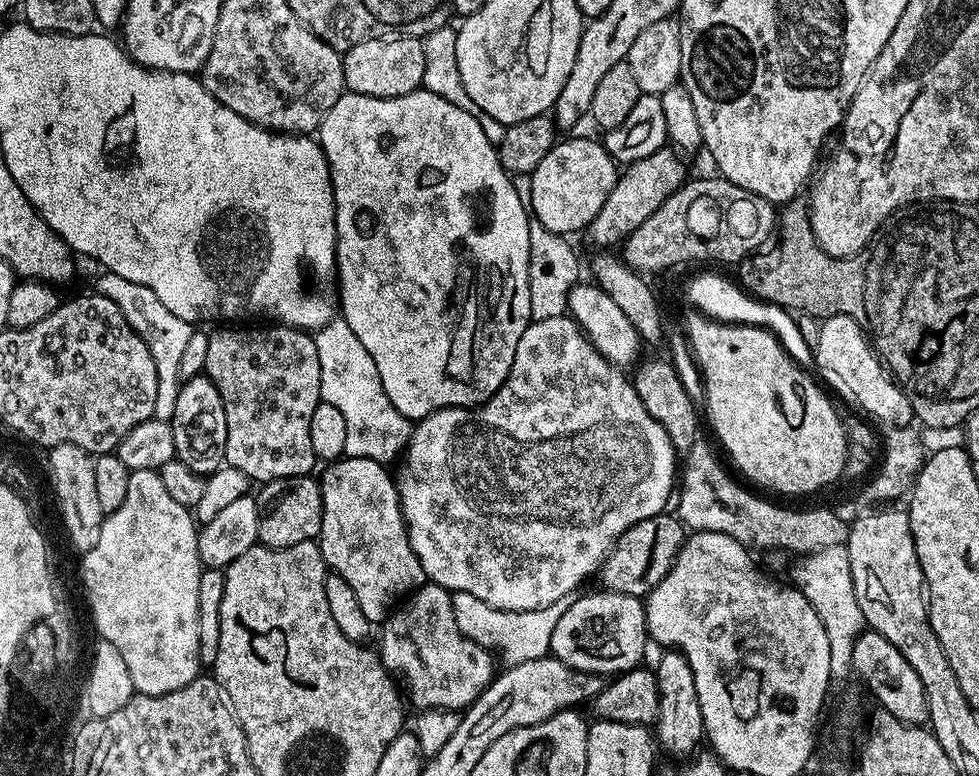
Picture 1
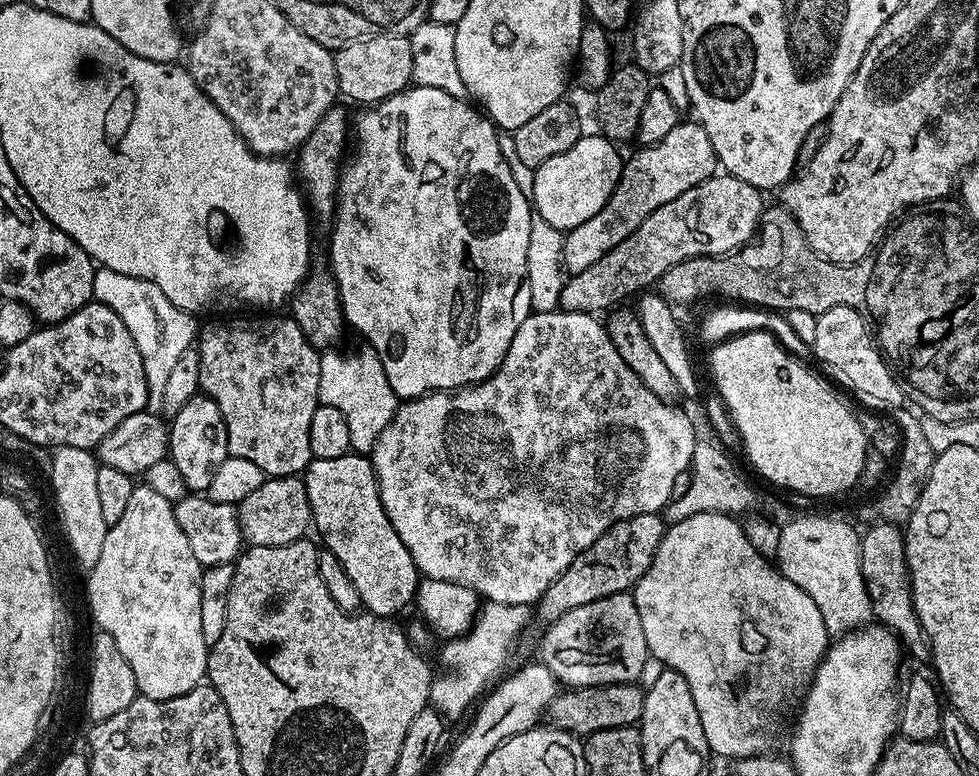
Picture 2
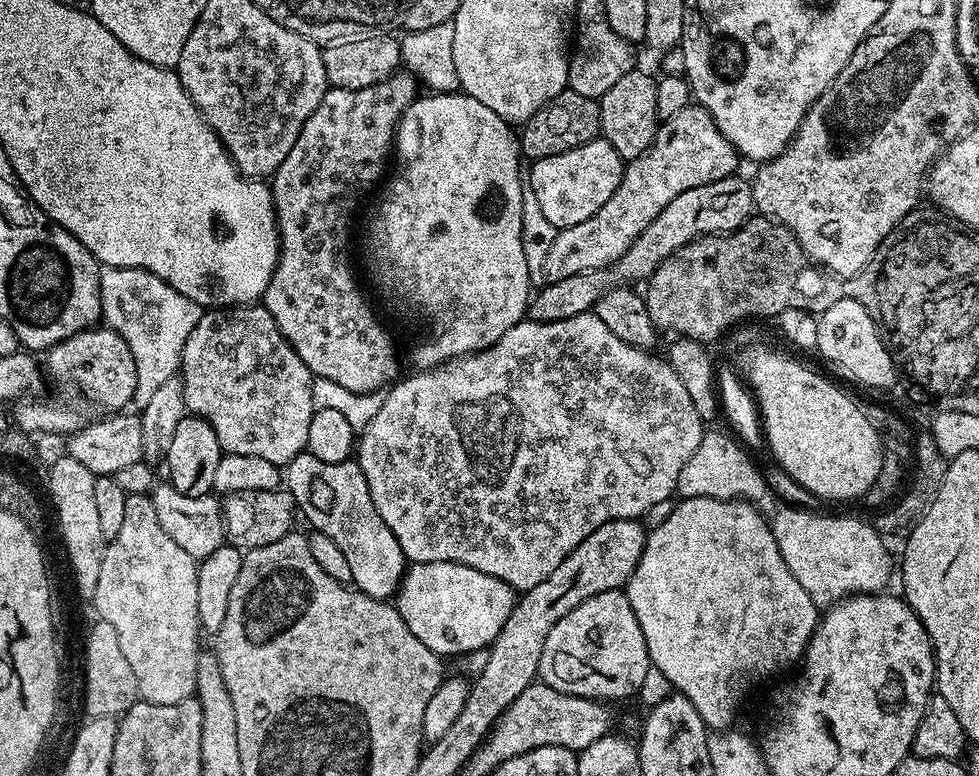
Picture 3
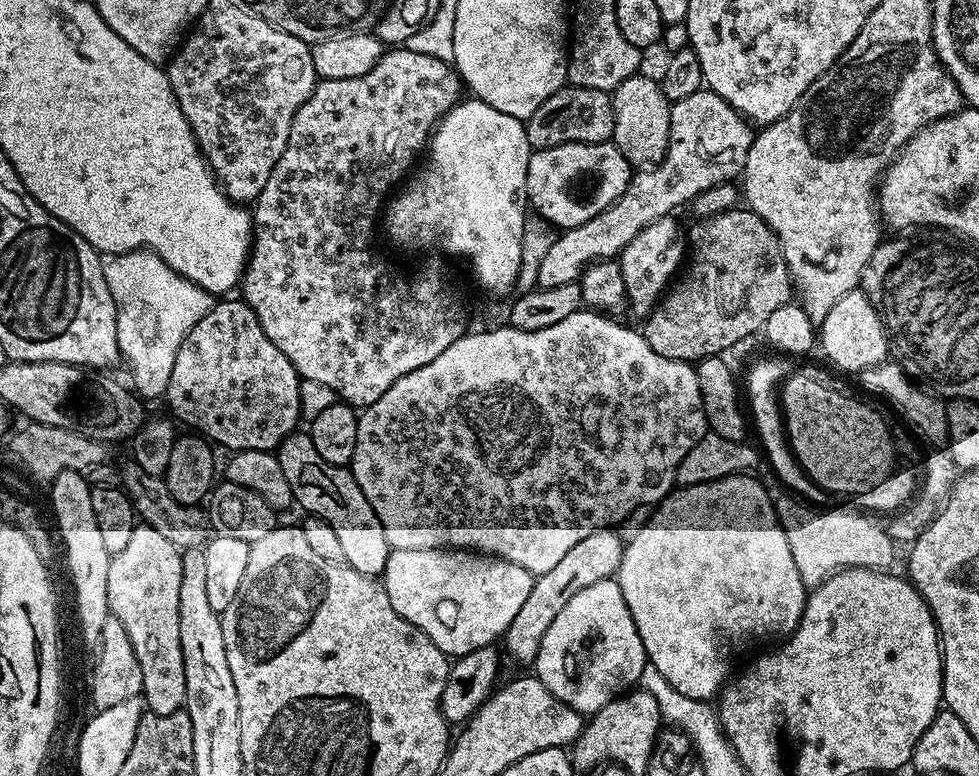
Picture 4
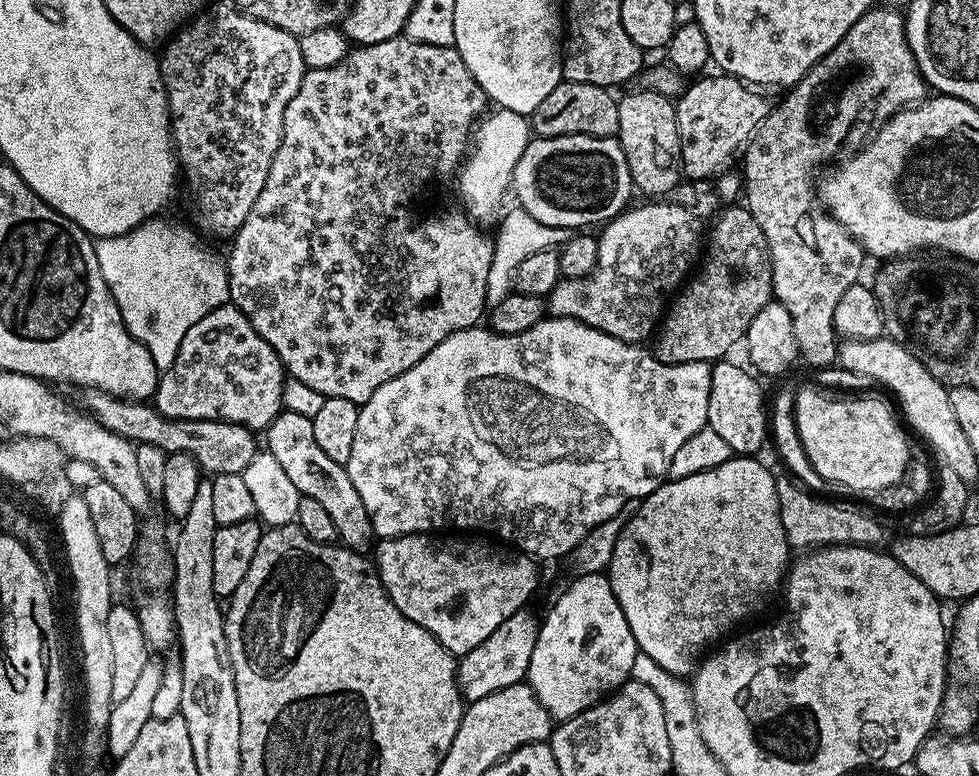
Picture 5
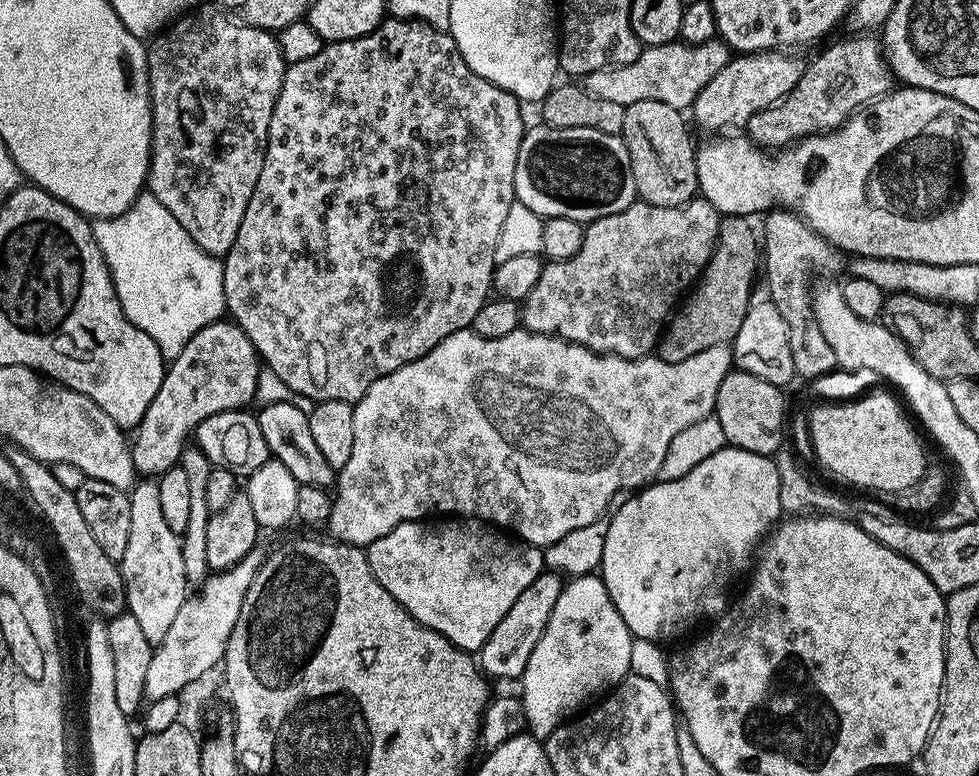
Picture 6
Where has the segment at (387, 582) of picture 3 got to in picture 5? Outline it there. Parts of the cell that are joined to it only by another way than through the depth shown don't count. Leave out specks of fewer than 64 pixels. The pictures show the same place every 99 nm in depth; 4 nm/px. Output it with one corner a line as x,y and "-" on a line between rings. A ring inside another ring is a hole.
281,410
272,420
272,425
266,429
266,436
266,450
274,454
274,458
278,458
278,463
289,476
290,482
298,486
300,495
314,498
330,514
337,537
353,550
364,550
368,543
371,545
374,533
366,514
366,506
362,506
362,498
358,498
358,490
354,490
354,482
350,482
347,467
326,458
325,452
318,447
318,441
314,439
312,417

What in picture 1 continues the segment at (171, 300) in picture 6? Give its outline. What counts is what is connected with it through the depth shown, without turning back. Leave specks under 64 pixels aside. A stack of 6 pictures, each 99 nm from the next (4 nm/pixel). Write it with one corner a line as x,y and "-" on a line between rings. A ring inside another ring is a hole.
105,271
103,275
104,277
97,282
95,291
99,295
110,298
110,302
114,302
114,306
118,306
118,310
122,310
126,322
130,322
130,326
140,335
142,342
146,342
146,346
150,346
150,358
154,358
154,370
158,370
158,399
154,402
154,417
159,420
171,421
174,414
174,402
178,402
178,390
182,383
178,366
182,363
182,353
189,342
190,334
194,331
193,325
178,318
178,314
170,314
170,310
166,310
166,306
162,306
162,301
158,299
158,294
154,294
154,290
150,290
146,286
138,286
138,282
130,282
130,278
122,278
113,272

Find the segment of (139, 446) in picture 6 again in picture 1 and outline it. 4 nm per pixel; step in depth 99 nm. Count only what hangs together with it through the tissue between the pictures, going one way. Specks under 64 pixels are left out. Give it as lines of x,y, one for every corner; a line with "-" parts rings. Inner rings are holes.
220,326
208,337
203,375
218,386
222,406
226,406
226,454
224,464
242,470
249,481
267,482
287,476
306,476
318,464
310,446
310,417
322,403
320,367
316,341
307,331
287,326

